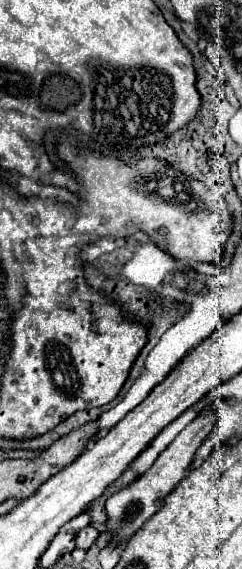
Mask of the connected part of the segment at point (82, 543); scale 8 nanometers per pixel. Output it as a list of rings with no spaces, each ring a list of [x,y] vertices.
[[[86,526],[86,528],[82,528],[80,532],[78,532],[78,536],[76,536],[76,548],[90,548],[94,542],[96,542],[96,538],[100,536],[100,532],[94,528],[94,526]]]

